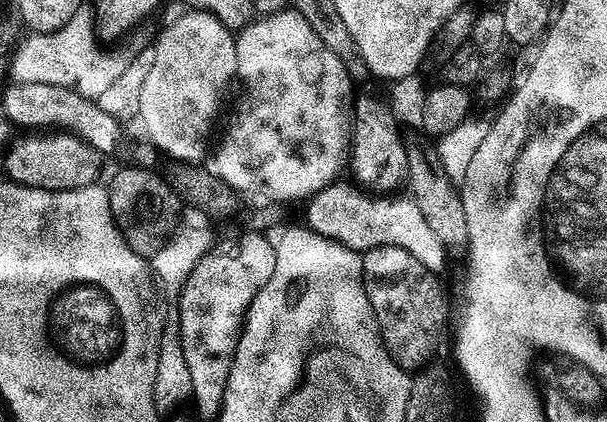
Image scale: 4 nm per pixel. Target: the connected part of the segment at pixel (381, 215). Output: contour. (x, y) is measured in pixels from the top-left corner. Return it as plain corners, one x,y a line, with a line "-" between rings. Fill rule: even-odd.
338,180
308,199
303,222
315,233
360,252
380,246
403,248
411,252
419,264
426,266
433,274
440,275
445,266
447,248
439,236
435,236
435,231
428,226
427,219
423,217
423,212
419,212
412,198
393,197
397,196
372,196
356,184
348,186
345,180

